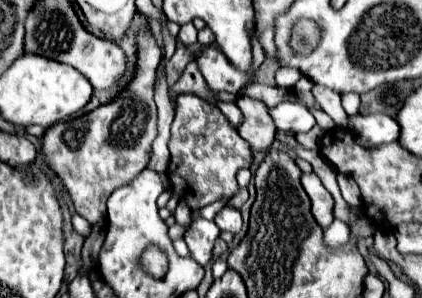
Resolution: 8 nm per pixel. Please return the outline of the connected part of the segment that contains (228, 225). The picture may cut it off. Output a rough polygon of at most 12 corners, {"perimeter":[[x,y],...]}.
{"perimeter":[[225,206],[217,212],[219,230],[237,234],[241,212]]}

